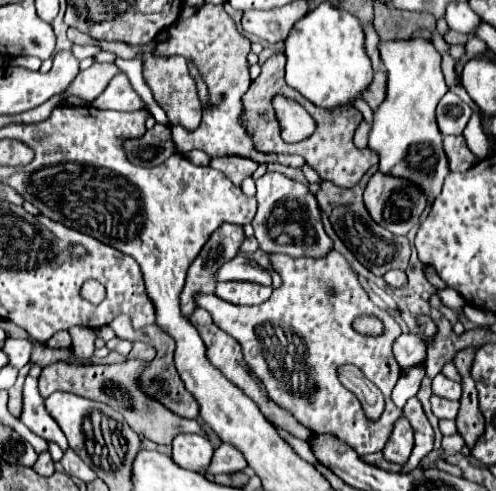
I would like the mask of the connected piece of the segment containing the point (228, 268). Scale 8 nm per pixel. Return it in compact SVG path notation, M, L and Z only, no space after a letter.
M236 254L232 260L228 260L214 276L218 282L224 280L244 280L244 282L256 282L270 286L270 274L262 270L254 260L246 258L244 254Z

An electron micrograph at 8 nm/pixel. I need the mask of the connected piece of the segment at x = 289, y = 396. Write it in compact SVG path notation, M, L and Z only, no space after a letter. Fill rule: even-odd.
M332 250L322 258L292 258L288 254L268 256L272 270L282 278L282 286L276 288L264 304L230 306L214 294L200 292L194 294L198 308L206 308L214 324L238 340L244 360L262 380L268 396L290 410L300 424L318 434L328 432L338 436L360 456L380 452L390 438L394 422L402 416L402 410L390 398L402 374L392 354L392 342L402 334L400 326L386 310L372 304L358 282L356 270L340 252ZM328 288L334 288L334 294L330 294ZM360 314L376 314L386 324L386 332L378 338L358 334L352 328L352 320ZM342 364L356 364L384 394L386 408L378 420L368 420L356 394L340 384L336 368Z

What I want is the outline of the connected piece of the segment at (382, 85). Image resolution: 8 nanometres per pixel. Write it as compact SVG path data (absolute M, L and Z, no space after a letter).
M378 70L374 72L372 84L362 92L362 98L368 102L370 108L378 108L378 104L384 100L386 96L386 72Z

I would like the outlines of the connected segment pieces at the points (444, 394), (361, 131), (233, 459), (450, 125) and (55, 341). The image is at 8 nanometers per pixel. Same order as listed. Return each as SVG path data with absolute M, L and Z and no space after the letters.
M438 374L432 380L432 394L438 398L446 398L446 400L460 400L462 388L458 382L452 382L444 374Z
M362 120L360 126L356 128L356 134L354 134L354 144L356 144L358 148L368 146L368 132L370 132L370 124L368 124L366 120Z
M220 444L214 452L214 464L210 464L210 474L232 474L244 470L246 466L246 458L242 456L242 452L238 452L238 448L234 448L232 444Z
M446 92L440 98L436 108L436 122L444 136L462 134L470 116L472 116L472 108L466 102L462 102L454 92Z
M60 332L60 334L56 334L56 336L50 338L48 346L50 348L70 348L72 346L72 338L70 338L68 332Z

